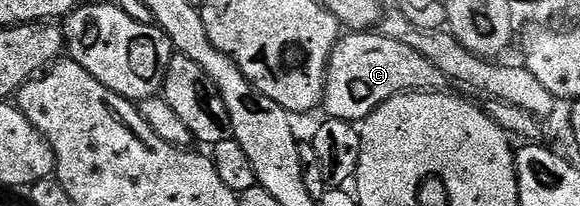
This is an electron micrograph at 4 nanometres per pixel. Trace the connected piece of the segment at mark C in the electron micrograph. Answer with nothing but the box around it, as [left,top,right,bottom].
[322,31,448,123]

